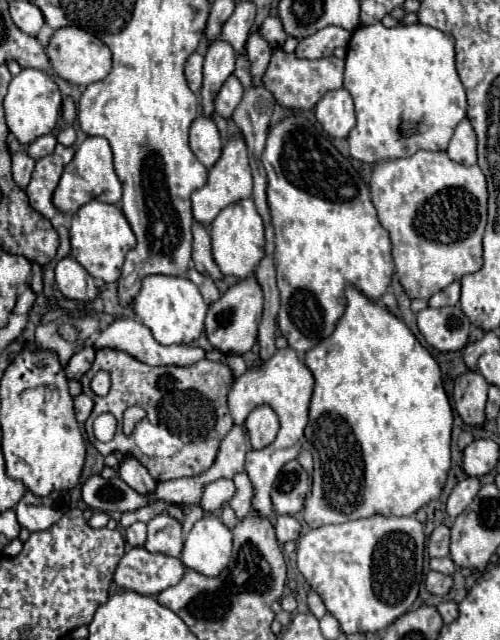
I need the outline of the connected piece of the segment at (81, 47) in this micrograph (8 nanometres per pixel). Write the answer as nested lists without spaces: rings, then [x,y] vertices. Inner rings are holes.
[[[67,26],[67,28],[59,28],[49,44],[47,44],[47,56],[53,64],[53,70],[57,76],[61,76],[63,80],[71,82],[71,84],[93,84],[103,80],[109,72],[111,72],[111,50],[105,42],[101,42],[97,36],[75,28],[75,26]]]

